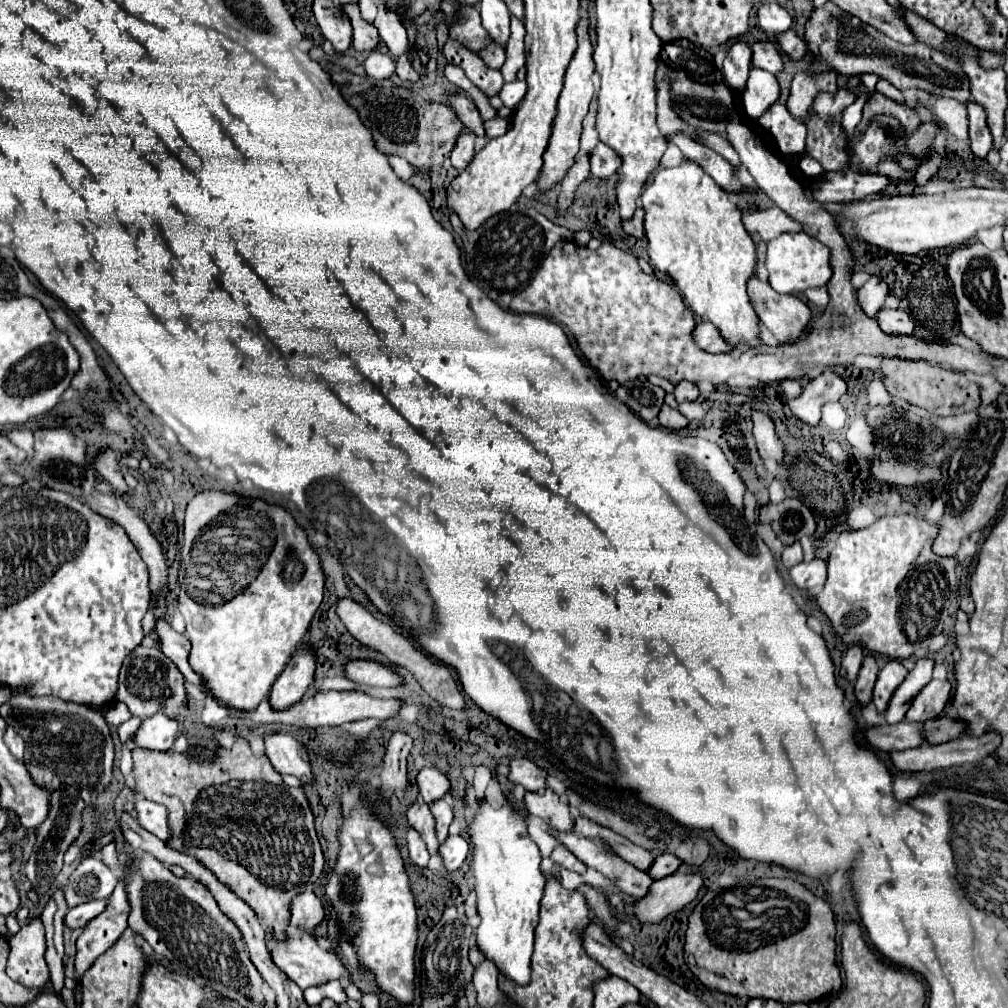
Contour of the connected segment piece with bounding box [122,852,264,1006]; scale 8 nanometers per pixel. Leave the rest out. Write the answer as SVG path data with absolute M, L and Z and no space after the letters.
M148 852L128 854L122 864L122 880L128 890L128 926L142 936L158 956L166 958L180 974L192 976L208 988L234 988L246 1000L264 1006L262 976L250 962L240 930L220 912L216 900L192 876L174 876L160 860Z

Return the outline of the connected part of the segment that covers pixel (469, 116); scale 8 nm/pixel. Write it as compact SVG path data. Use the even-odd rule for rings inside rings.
M448 94L448 100L450 100L454 112L458 114L458 118L464 122L464 126L466 126L470 132L474 132L476 136L484 138L484 136L486 136L486 132L484 132L484 122L482 122L480 112L478 112L478 108L474 106L474 102L472 102L468 96L464 96L464 94Z

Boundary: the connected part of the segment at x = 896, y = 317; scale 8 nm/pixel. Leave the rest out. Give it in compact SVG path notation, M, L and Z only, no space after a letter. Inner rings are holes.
M906 308L880 310L876 314L876 320L878 320L882 332L894 334L894 336L910 336L914 332L914 326L916 326Z

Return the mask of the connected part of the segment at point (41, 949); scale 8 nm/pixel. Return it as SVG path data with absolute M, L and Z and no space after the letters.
M38 918L24 924L20 932L10 940L10 956L6 974L28 986L28 988L44 988L48 984L50 974L44 960L46 938L44 926Z

